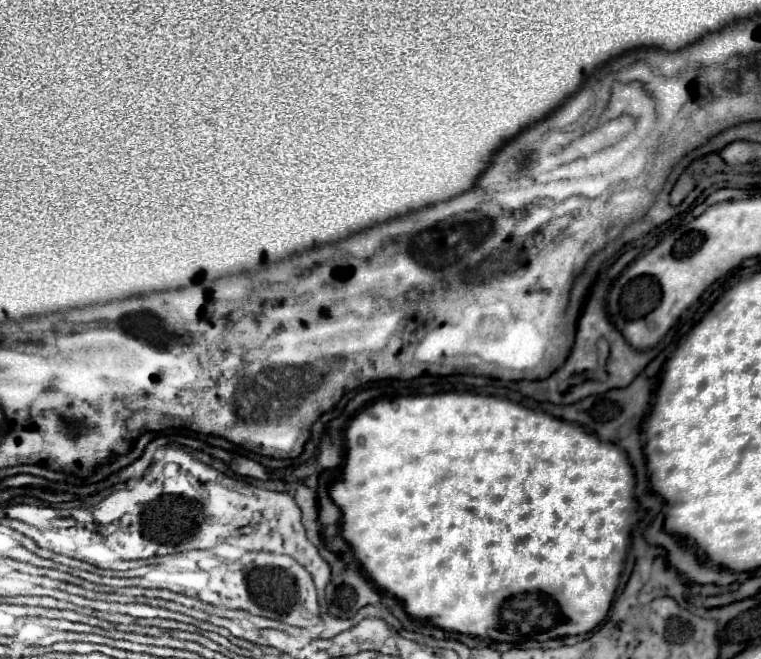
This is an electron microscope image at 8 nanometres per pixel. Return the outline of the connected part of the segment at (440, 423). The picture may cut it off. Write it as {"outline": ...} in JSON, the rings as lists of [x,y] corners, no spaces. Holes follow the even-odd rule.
{"outline":[[[447,391],[430,395],[400,396],[398,399],[380,399],[364,407],[354,417],[352,425],[348,425],[346,429],[346,453],[342,473],[330,485],[328,493],[342,513],[342,539],[352,545],[356,559],[360,561],[372,583],[404,603],[404,611],[410,619],[428,621],[434,627],[474,637],[490,637],[492,633],[510,635],[512,629],[512,633],[516,633],[520,639],[528,637],[534,641],[548,641],[564,635],[588,633],[606,617],[628,551],[626,547],[630,543],[630,527],[640,519],[632,489],[632,467],[624,451],[614,443],[604,443],[596,435],[586,433],[576,423],[556,419],[542,411],[532,411],[505,397],[471,391]],[[560,609],[568,611],[567,633],[566,617]]]}

